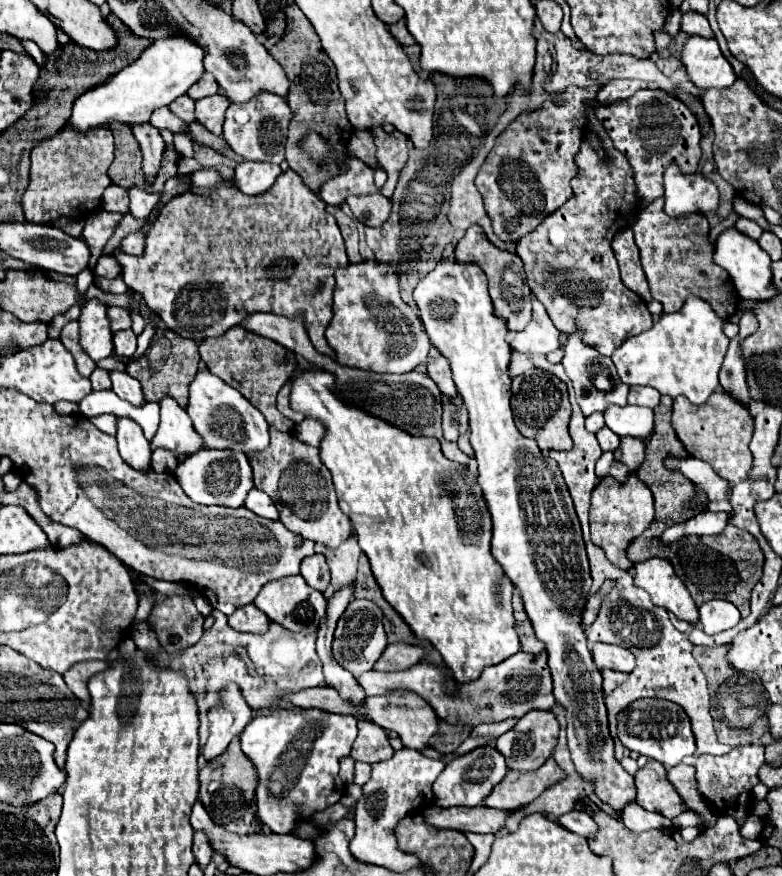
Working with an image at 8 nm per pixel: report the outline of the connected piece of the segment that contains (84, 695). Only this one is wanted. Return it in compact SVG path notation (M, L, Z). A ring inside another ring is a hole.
M86 660L80 664L74 664L66 674L64 674L64 682L68 684L68 688L74 692L74 696L84 702L90 704L90 692L88 692L88 680L92 678L92 674L98 674L102 670L106 670L110 664L102 662L102 660Z

